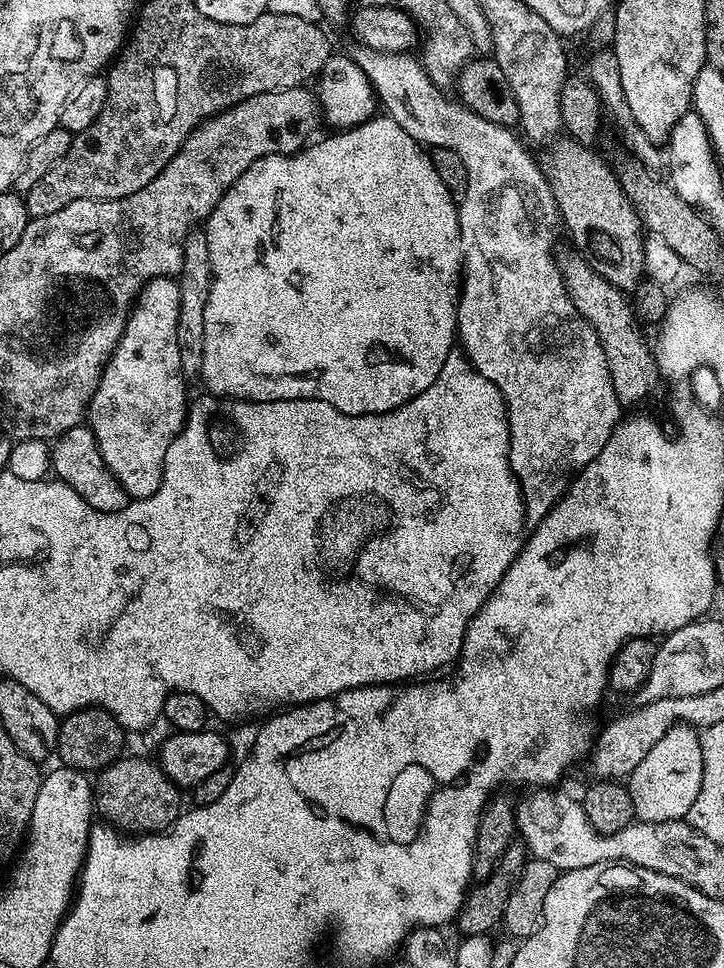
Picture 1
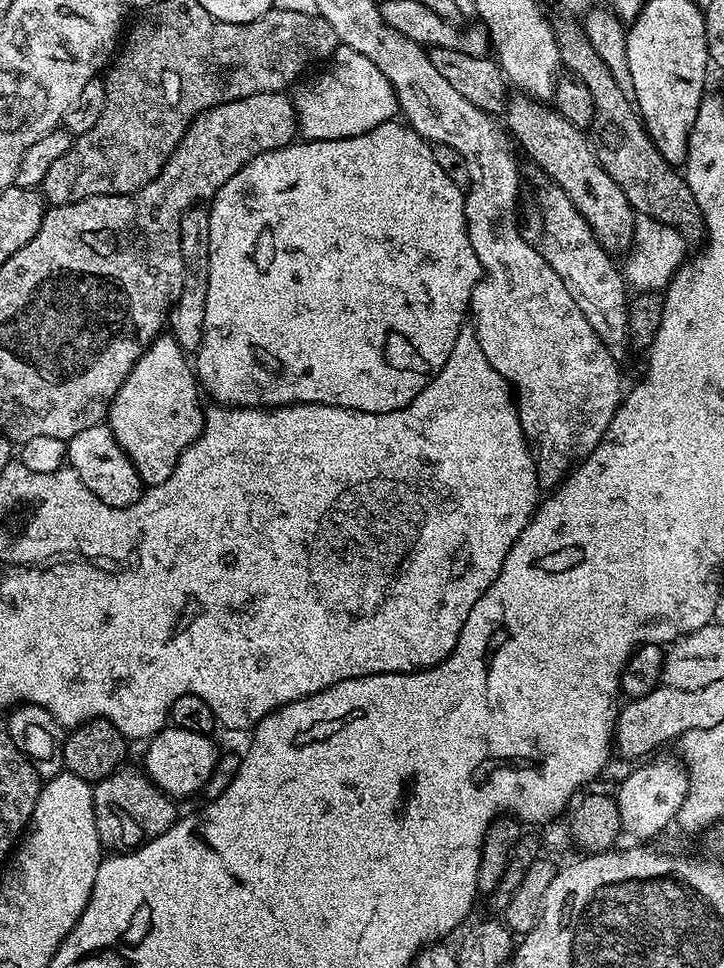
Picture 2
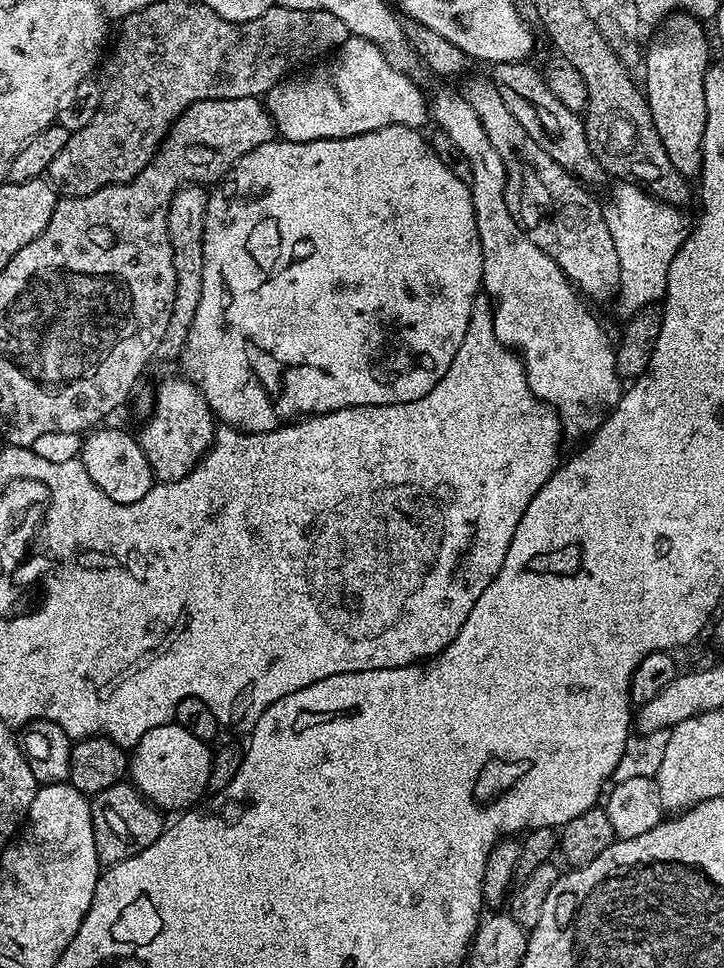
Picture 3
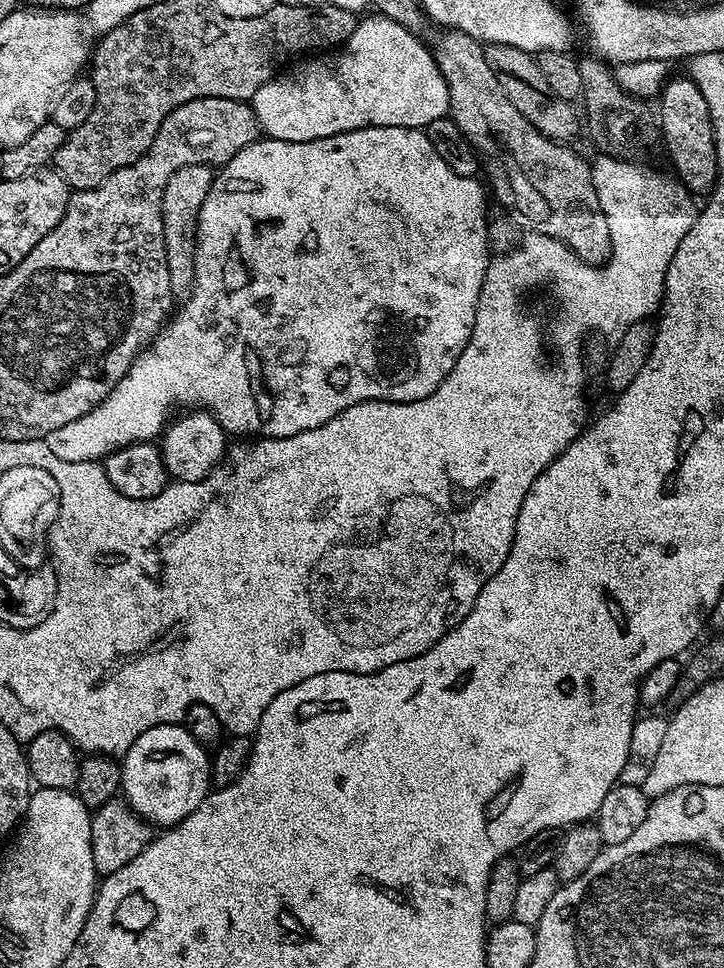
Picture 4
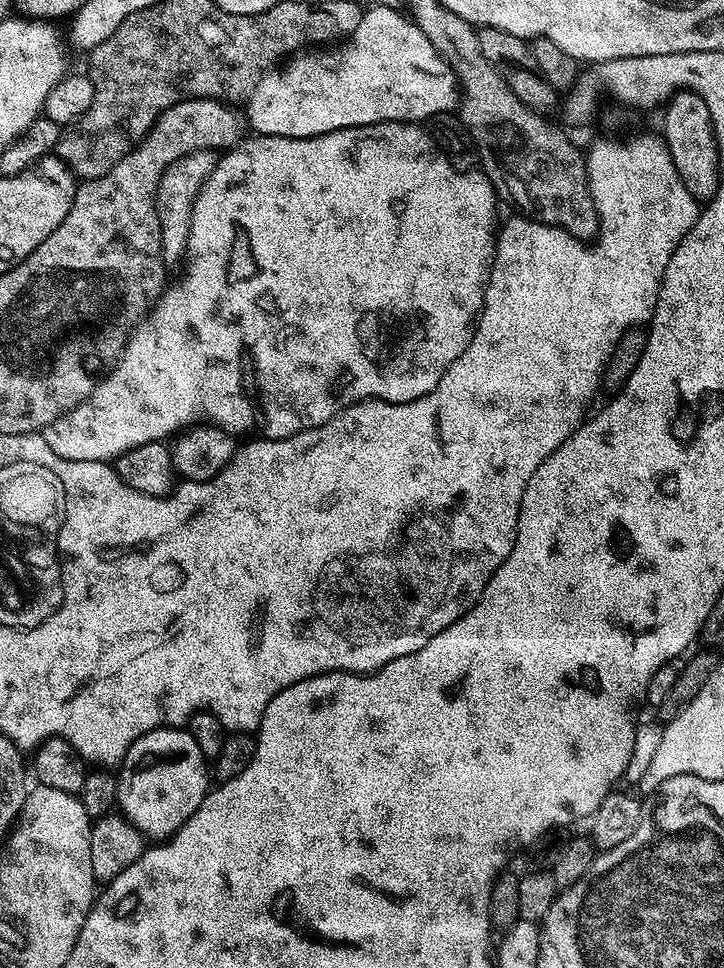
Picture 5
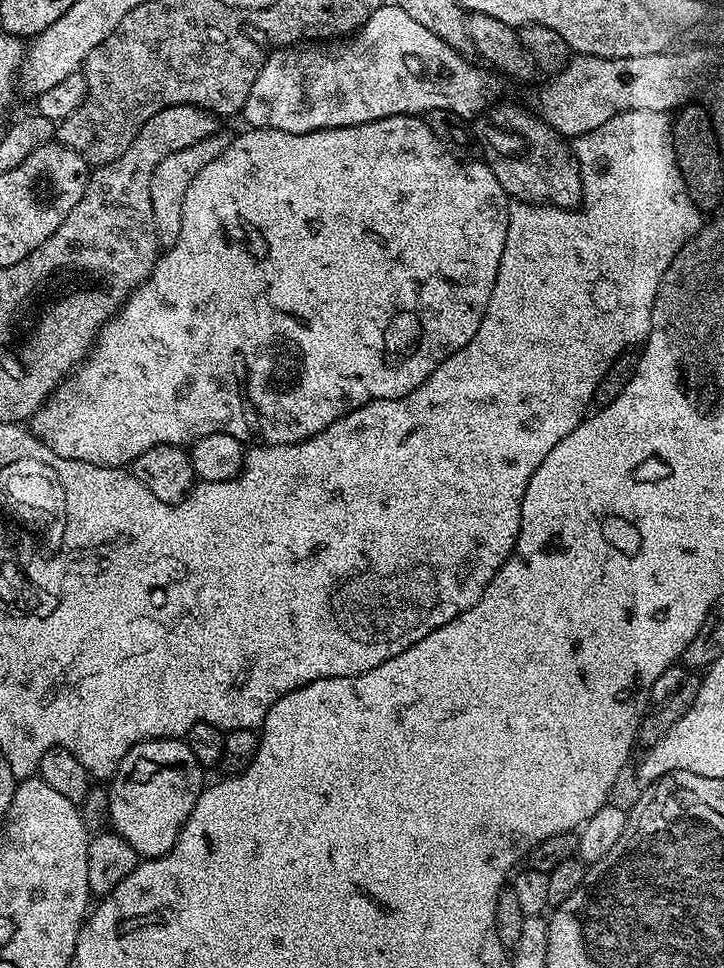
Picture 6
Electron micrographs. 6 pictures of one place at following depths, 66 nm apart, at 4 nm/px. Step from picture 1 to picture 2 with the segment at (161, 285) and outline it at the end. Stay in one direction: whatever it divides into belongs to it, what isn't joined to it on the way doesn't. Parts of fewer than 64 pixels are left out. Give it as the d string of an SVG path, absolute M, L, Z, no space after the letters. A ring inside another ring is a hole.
M161 334L140 355L138 362L130 370L126 382L122 382L118 394L112 399L106 417L107 426L114 434L118 446L122 446L122 450L138 470L140 480L148 488L166 482L178 458L202 434L204 408L202 403L200 404L200 396L202 397L202 389L189 357L171 334Z

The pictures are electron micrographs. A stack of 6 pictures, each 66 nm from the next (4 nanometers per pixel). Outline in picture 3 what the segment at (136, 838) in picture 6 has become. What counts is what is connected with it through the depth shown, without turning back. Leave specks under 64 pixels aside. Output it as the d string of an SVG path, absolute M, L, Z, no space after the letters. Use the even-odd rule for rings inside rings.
M173 722L154 726L154 730L142 734L135 748L131 749L131 783L135 784L136 789L151 804L165 813L187 810L209 791L212 754L213 749L205 741L194 738L194 734L190 734L190 730L186 730L181 724Z

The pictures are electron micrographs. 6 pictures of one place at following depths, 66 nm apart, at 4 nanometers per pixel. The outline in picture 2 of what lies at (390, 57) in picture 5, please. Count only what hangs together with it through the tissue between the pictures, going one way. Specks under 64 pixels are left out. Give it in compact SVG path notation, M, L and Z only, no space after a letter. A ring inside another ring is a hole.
M341 46L332 53L326 67L328 69L317 80L312 80L309 84L301 83L290 96L296 111L298 132L304 140L341 140L366 134L374 130L374 126L382 126L397 115L396 92L386 76L378 70L378 66L370 62L370 58L358 54L358 50Z

